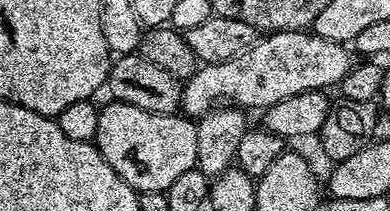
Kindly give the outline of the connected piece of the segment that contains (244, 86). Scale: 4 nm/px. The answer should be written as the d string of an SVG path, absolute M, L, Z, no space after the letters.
M312 30L274 31L258 38L252 47L231 61L198 66L197 72L184 80L181 111L196 121L221 104L268 109L279 101L287 101L287 97L295 97L295 93L336 88L343 77L347 77L354 62L346 44L327 41Z

